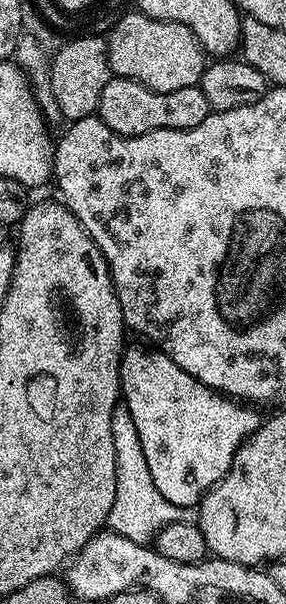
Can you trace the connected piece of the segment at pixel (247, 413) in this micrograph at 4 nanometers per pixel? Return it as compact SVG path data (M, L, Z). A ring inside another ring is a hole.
M130 344L121 355L120 400L135 419L135 429L139 431L139 441L143 443L143 455L147 458L151 479L155 479L159 493L171 503L193 507L212 485L224 479L233 465L238 447L261 426L263 417L253 410L256 408L238 403L234 398L199 383L199 379L183 371L183 367L176 365L160 349L141 345Z

